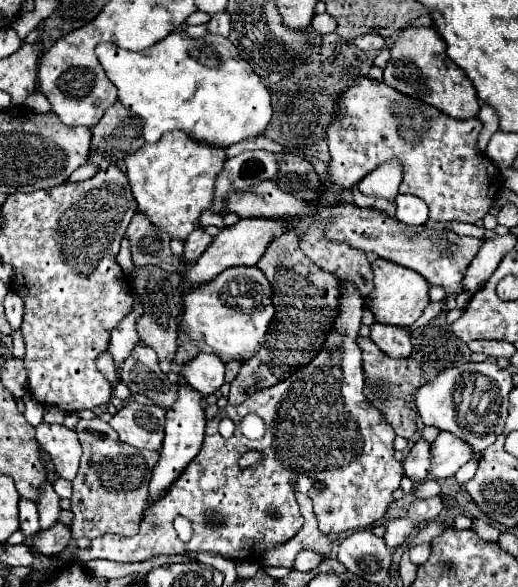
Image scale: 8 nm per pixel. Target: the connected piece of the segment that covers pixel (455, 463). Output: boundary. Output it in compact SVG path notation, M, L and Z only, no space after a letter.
M441 431L439 437L431 445L433 455L433 469L431 475L437 479L453 477L459 467L463 467L467 461L475 457L473 447L459 439L457 435L451 435L449 431Z

